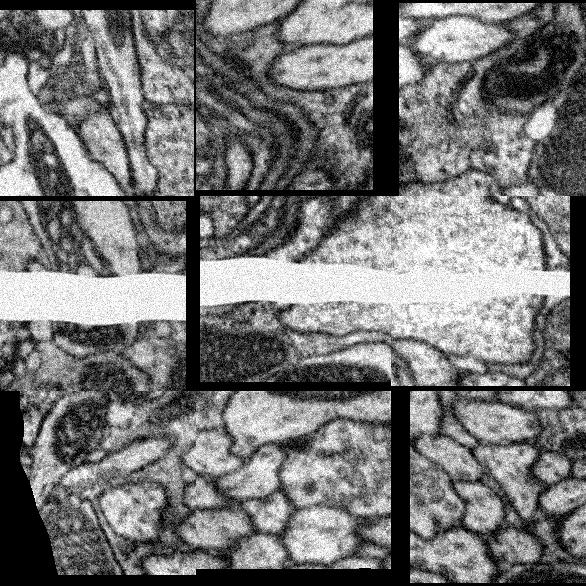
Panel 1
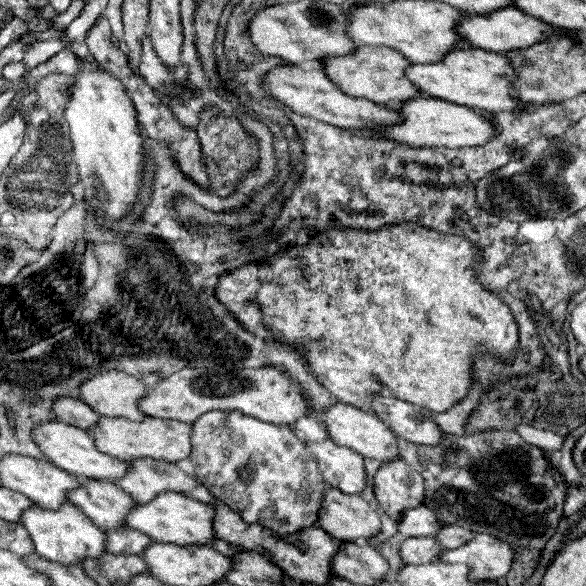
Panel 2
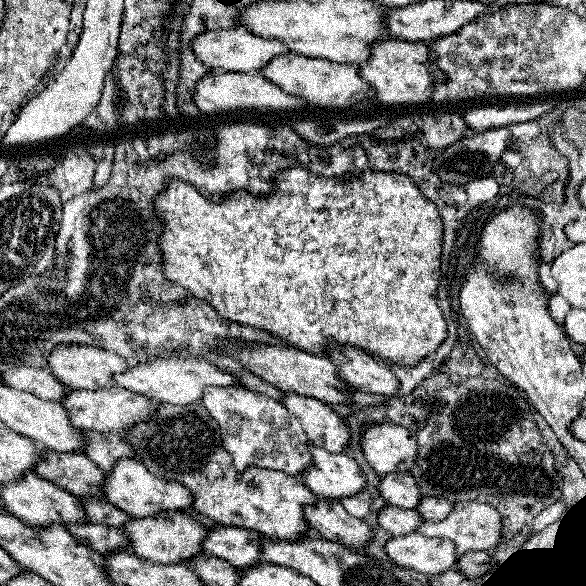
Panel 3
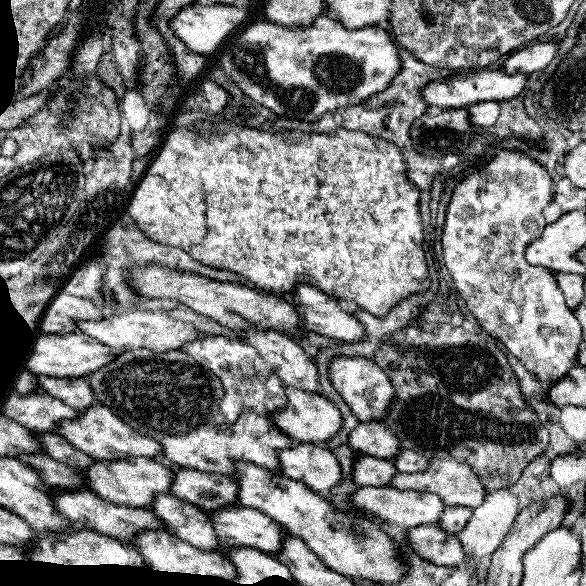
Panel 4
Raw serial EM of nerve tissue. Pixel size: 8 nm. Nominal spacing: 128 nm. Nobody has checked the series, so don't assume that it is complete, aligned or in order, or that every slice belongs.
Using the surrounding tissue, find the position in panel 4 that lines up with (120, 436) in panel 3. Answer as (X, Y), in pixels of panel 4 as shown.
(108, 391)

